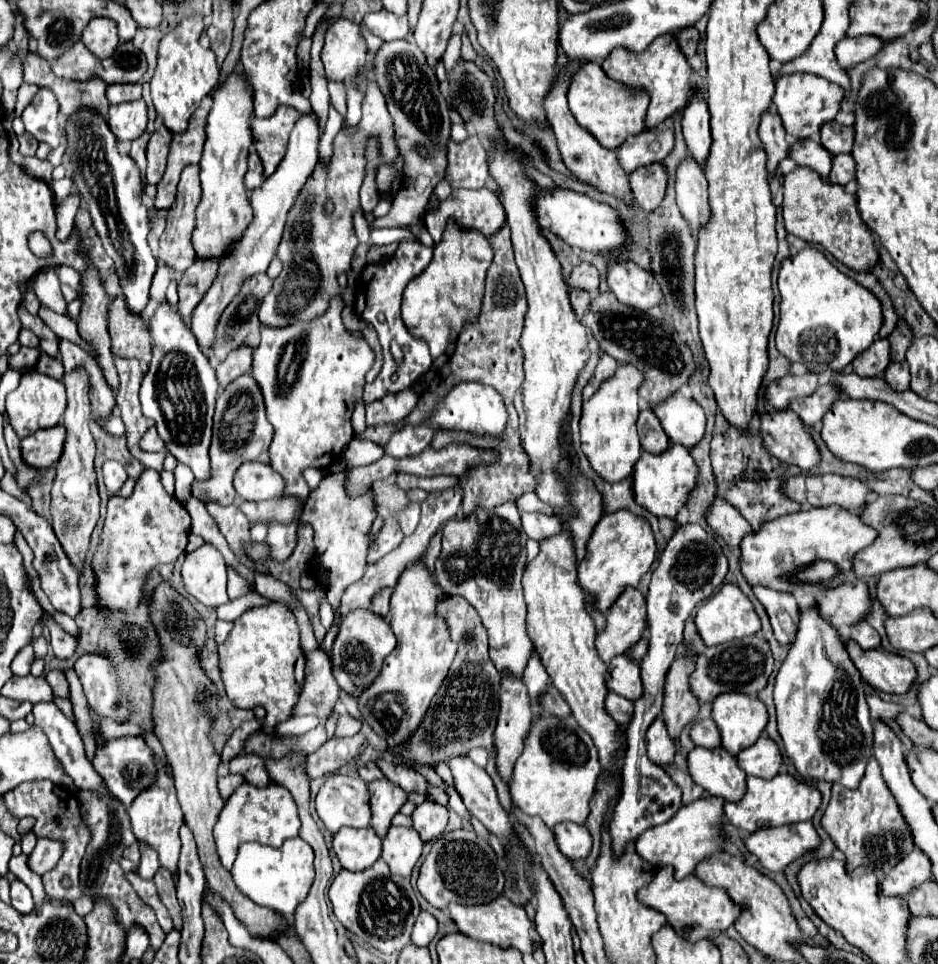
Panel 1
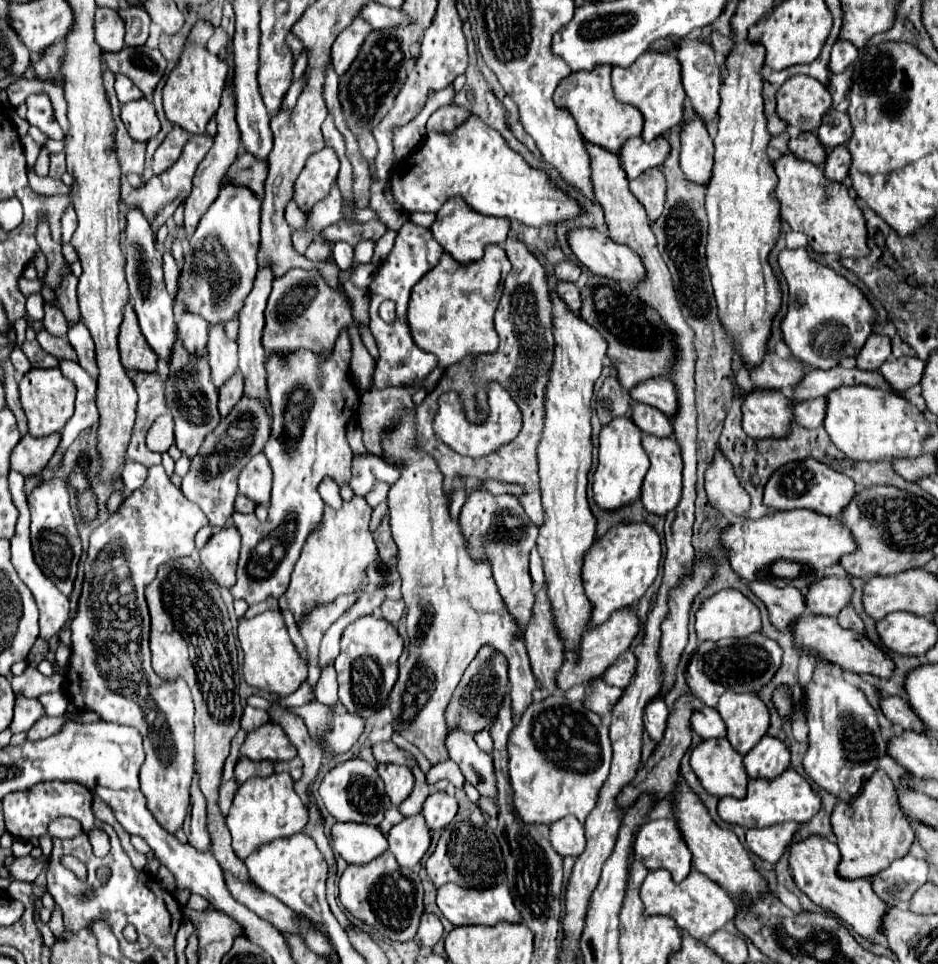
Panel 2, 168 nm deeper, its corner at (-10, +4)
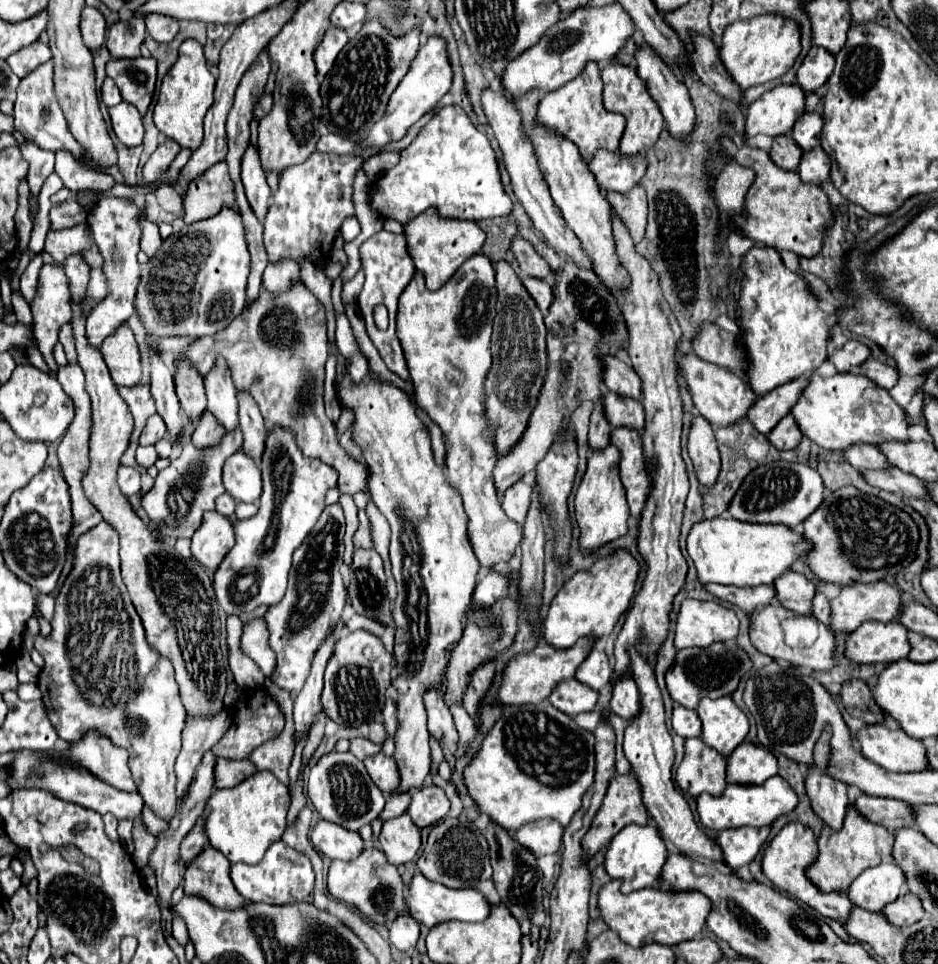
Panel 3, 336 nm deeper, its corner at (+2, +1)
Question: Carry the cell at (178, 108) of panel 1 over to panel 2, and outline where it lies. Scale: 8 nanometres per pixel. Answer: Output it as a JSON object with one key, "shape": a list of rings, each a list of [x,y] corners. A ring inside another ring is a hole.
{"shape":[[[203,19],[197,21],[185,41],[183,53],[173,67],[173,71],[167,77],[167,83],[163,87],[163,109],[171,123],[183,127],[189,133],[205,133],[207,121],[211,115],[219,109],[221,93],[227,79],[227,63],[219,57],[207,51],[207,39],[215,33],[215,27],[211,23],[205,23]]]}

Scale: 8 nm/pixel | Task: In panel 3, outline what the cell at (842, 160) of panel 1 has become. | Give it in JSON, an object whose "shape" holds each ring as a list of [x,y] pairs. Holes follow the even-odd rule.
{"shape":[[[817,146],[817,148],[809,150],[809,152],[803,152],[797,170],[799,170],[799,176],[801,176],[803,182],[821,184],[821,182],[825,182],[825,178],[829,178],[831,160],[821,150],[821,146]]]}

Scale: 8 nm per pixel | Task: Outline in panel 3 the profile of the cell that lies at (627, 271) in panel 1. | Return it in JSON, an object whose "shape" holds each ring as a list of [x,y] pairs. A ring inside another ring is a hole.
{"shape":[[[485,88],[483,94],[481,94],[481,104],[483,104],[483,112],[487,116],[487,122],[489,126],[493,128],[493,134],[499,142],[499,148],[503,152],[503,162],[505,162],[505,168],[511,176],[511,184],[513,184],[513,192],[515,196],[521,200],[527,216],[531,218],[535,230],[539,234],[543,234],[543,240],[555,250],[555,252],[565,252],[569,254],[569,258],[573,258],[581,268],[591,268],[591,262],[589,258],[585,256],[585,252],[579,248],[579,242],[577,238],[571,234],[571,230],[567,228],[565,220],[561,218],[561,212],[559,208],[555,206],[551,194],[549,194],[549,186],[537,166],[537,154],[533,150],[533,142],[529,138],[529,134],[525,132],[523,124],[521,124],[521,114],[517,112],[517,108],[513,106],[513,102],[509,102],[505,98],[505,94],[501,92],[495,92],[493,88]]]}

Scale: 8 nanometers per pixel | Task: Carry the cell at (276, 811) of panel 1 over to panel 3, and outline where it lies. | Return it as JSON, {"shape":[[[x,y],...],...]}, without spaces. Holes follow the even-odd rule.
{"shape":[[[257,772],[235,788],[215,790],[207,800],[201,820],[209,844],[223,852],[231,864],[257,864],[265,850],[285,832],[285,816],[289,810],[289,792],[273,774]]]}

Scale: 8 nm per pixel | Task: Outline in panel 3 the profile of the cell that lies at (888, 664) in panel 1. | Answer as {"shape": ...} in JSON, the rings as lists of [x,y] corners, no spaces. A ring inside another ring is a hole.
{"shape":[[[773,600],[771,606],[749,614],[749,638],[759,652],[771,658],[783,658],[793,666],[813,670],[829,670],[833,666],[833,632],[823,622],[817,622],[813,616],[797,616],[791,610],[785,610],[783,606],[779,606],[777,600]]]}

